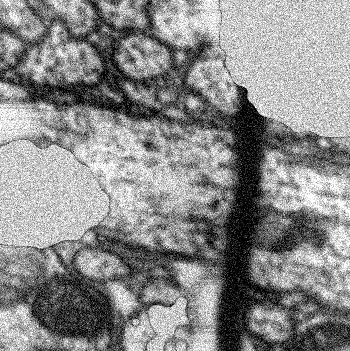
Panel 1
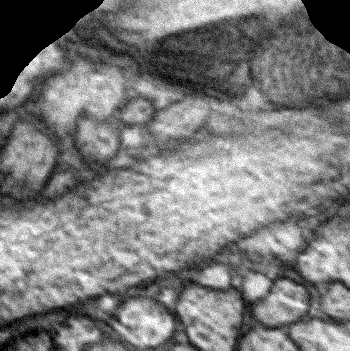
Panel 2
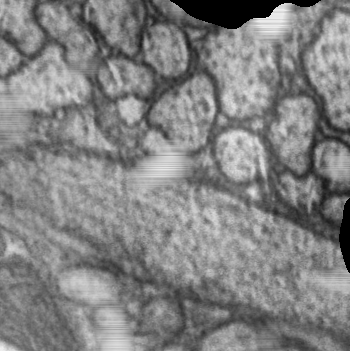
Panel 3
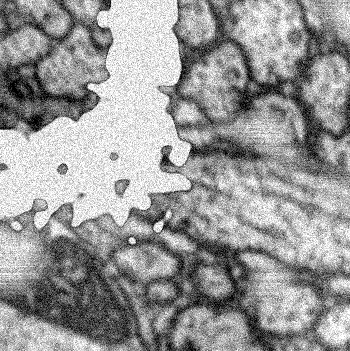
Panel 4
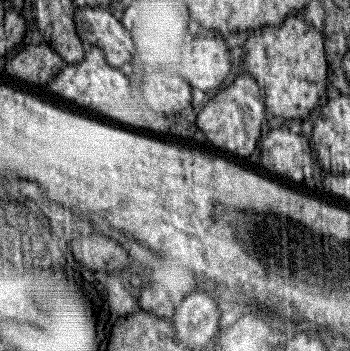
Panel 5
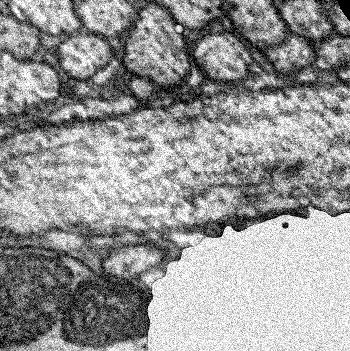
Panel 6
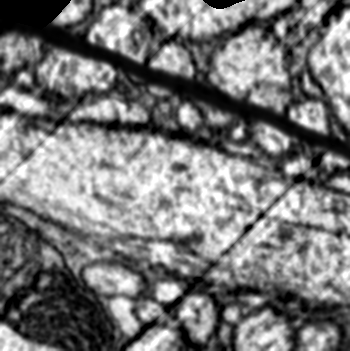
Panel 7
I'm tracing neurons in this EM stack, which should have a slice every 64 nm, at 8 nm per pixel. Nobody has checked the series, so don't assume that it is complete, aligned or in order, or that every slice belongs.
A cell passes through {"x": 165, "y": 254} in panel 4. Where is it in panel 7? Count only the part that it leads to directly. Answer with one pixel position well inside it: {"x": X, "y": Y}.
{"x": 106, "y": 280}

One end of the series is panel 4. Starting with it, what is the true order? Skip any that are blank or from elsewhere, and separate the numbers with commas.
4, 3, 2, 7, 6, 1, 5

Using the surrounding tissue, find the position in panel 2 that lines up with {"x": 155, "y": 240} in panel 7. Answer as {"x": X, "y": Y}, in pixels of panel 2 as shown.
{"x": 176, "y": 172}

